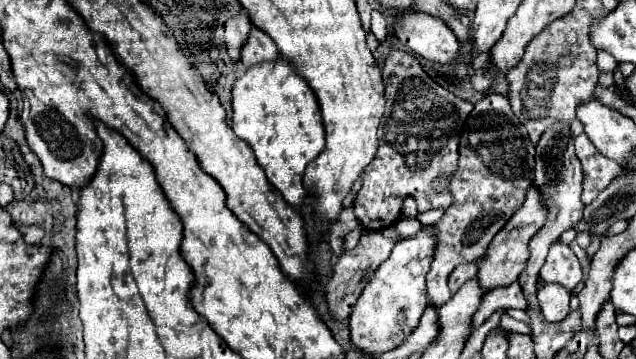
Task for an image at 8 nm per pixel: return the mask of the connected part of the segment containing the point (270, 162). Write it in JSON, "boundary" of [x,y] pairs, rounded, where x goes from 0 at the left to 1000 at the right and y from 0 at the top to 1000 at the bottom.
{"boundary":[[[440,164],[440,175],[409,175],[409,187],[393,187],[368,226],[365,304],[365,359],[371,382],[396,409],[421,504],[456,571],[475,571],[484,549],[475,504],[478,471],[509,415],[506,320],[484,231],[459,203],[450,164]]]}

